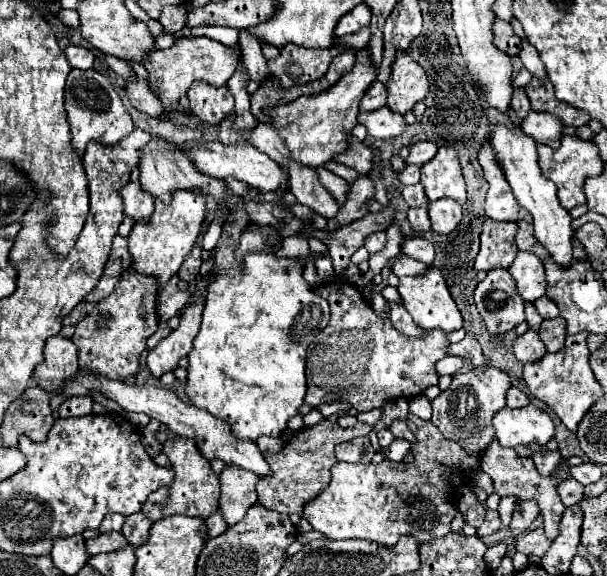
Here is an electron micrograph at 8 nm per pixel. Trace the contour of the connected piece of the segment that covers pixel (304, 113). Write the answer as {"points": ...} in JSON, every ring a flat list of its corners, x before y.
{"points":[[366,49,358,51,356,65,348,71,336,85,332,85,326,93,300,97,292,103,278,105,278,133,284,137,286,147,294,161,304,167,320,167,328,163,336,153,342,153,346,147,346,135,356,125,358,103,370,83,376,81,376,69,372,69,372,61,368,61]]}

